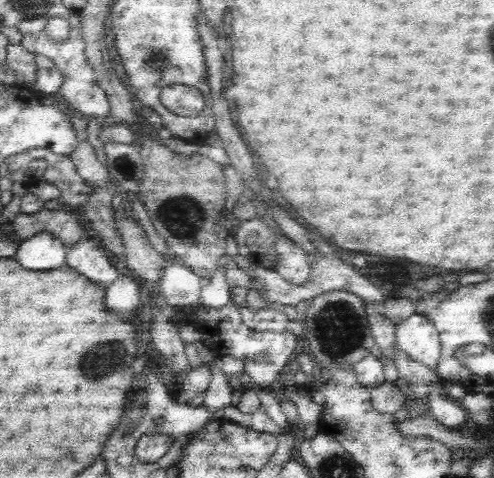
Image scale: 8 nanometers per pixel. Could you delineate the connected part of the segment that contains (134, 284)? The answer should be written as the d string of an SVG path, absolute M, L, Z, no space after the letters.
M120 275L107 286L106 306L122 318L132 317L139 308L142 296L140 286L140 282L134 278Z

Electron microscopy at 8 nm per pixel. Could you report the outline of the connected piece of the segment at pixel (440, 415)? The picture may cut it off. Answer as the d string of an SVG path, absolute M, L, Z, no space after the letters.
M432 388L429 404L436 422L449 429L463 429L469 426L467 412L461 408L459 402L454 402L438 389Z

